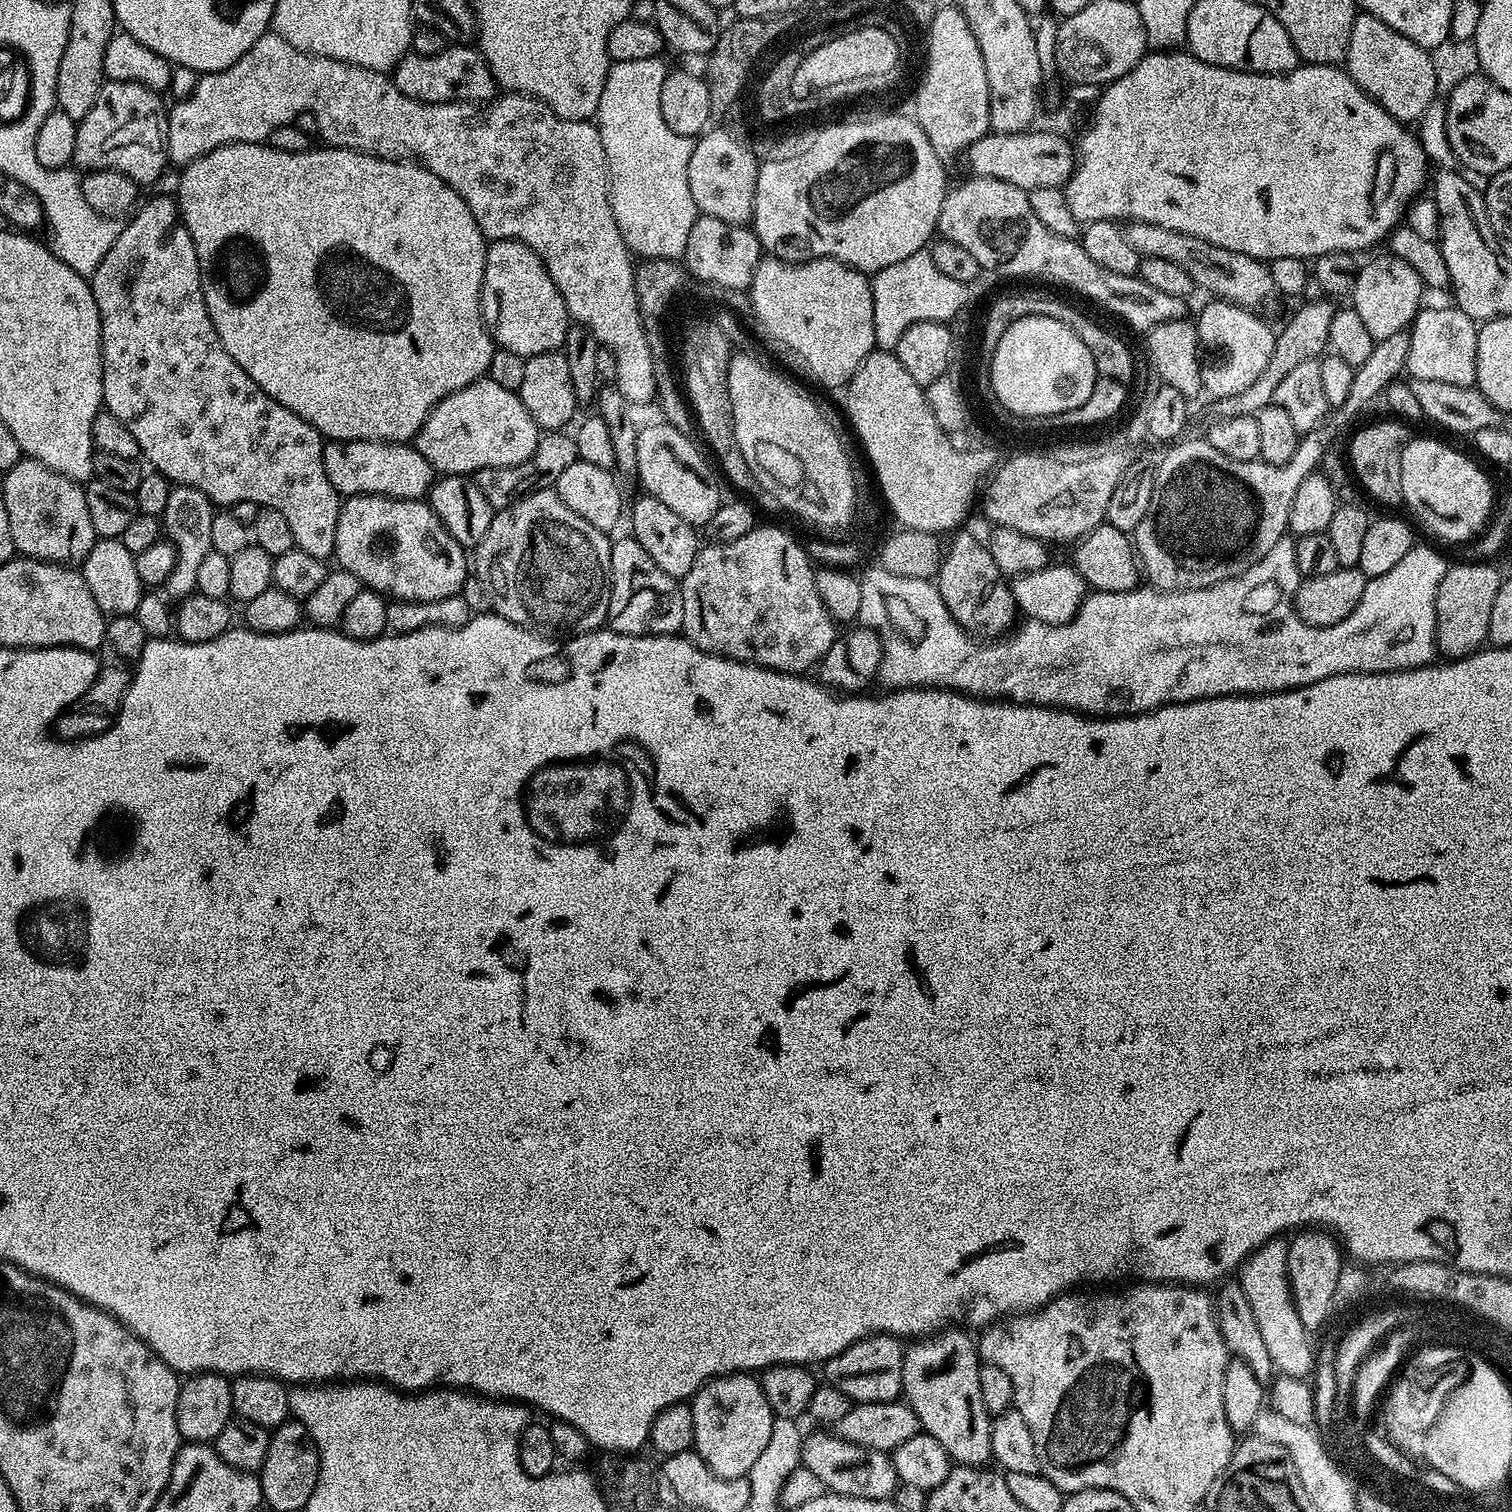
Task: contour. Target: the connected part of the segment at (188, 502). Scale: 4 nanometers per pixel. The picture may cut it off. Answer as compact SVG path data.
M177 484L170 490L170 499L166 502L166 510L162 517L163 535L176 549L173 572L169 574L166 581L169 597L183 598L196 592L198 562L202 562L202 558L206 558L206 554L212 551L210 522L213 515L214 505L212 501L208 499L206 494L202 494L198 488Z

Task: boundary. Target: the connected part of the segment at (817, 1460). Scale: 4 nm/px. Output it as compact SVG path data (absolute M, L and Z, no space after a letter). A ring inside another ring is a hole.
M828 1430L816 1431L820 1432L803 1437L800 1458L803 1467L819 1478L827 1491L871 1500L887 1500L895 1493L898 1481L889 1453L873 1452L854 1442L846 1442Z

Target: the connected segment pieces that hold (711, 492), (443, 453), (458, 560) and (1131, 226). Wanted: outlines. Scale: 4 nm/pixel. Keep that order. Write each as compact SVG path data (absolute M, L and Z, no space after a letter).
M666 422L659 423L648 424L645 428L643 425L636 433L638 454L635 475L640 476L640 484L644 487L641 489L647 495L658 498L658 502L663 502L668 509L674 510L678 518L686 518L688 524L706 526L722 503L720 484L716 481L717 469L707 455L704 457L700 453L701 445L696 445L689 433L679 432Z
M481 378L470 386L442 398L432 407L432 412L420 427L420 433L414 437L414 447L420 451L422 458L430 462L440 474L475 474L483 468L494 466L518 466L518 462L526 462L530 454L538 446L541 429L536 427L534 418L526 410L517 393L498 386L498 382Z
M349 496L340 505L340 517L338 518L338 530L336 531L336 550L334 553L335 563L346 569L354 578L358 578L365 589L379 592L385 598L392 600L417 600L418 602L434 602L438 598L450 598L457 595L460 587L470 575L470 556L469 553L456 541L442 526L442 522L434 514L432 505L423 499L418 500L395 500L393 496Z
M1141 220L1131 221L1127 225L1126 233L1130 246L1138 250L1141 258L1162 258L1176 264L1181 270L1186 270L1186 274L1190 274L1197 289L1205 288L1209 297L1227 300L1229 304L1238 304L1241 308L1252 310L1258 307L1256 305L1264 304L1271 296L1277 295L1268 264L1250 254L1226 250L1226 246L1214 246L1214 242L1206 242L1206 238L1182 234L1178 230L1166 230L1166 226L1154 226Z

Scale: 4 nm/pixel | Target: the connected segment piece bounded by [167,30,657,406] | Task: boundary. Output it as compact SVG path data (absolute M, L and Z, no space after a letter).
M269 30L265 32L262 38L258 38L258 42L254 42L254 46L250 46L250 50L246 50L246 54L242 54L242 58L238 58L238 62L234 62L234 66L230 66L226 70L222 70L221 72L206 72L203 73L199 77L200 80L196 85L192 88L192 93L189 94L185 100L180 100L176 105L173 106L172 112L167 113L168 118L168 158L169 161L173 165L177 164L177 166L183 166L190 163L192 160L196 160L202 154L206 154L210 150L214 150L215 148L221 148L224 144L254 144L257 142L267 141L268 135L272 133L274 130L278 130L278 126L286 126L287 124L291 124L293 122L299 121L300 117L307 114L313 116L316 119L316 126L318 129L318 136L321 136L323 143L325 145L334 147L334 148L352 148L356 152L369 152L372 156L380 156L383 160L398 160L401 162L415 162L420 165L421 168L425 168L426 170L430 170L435 176L438 178L442 178L442 182L446 182L449 184L451 188L457 192L462 199L466 202L466 206L470 206L470 214L474 214L474 218L478 222L478 226L483 230L485 237L489 241L493 240L517 240L518 242L522 242L526 246L530 246L534 250L534 254L538 254L538 258L543 262L546 266L546 270L550 274L550 278L554 282L554 286L558 286L558 290L562 294L562 298L566 302L566 306L568 307L569 317L577 325L583 326L588 329L588 331L594 334L594 338L596 339L597 345L603 346L605 348L609 348L614 354L614 362L618 362L618 374L616 375L616 379L614 381L614 386L617 390L619 390L624 399L628 401L629 405L636 406L636 404L648 404L657 399L656 395L656 379L654 378L654 360L652 359L652 355L650 354L650 346L646 342L646 334L644 333L644 323L642 322L642 318L640 317L640 298L636 294L636 270L634 267L634 256L633 253L628 251L628 247L626 246L626 242L622 238L622 234L618 230L618 222L614 222L614 214L612 213L612 207L610 206L610 198L608 197L608 163L606 162L606 150L602 146L602 138L600 137L599 127L592 120L567 120L566 118L562 118L558 114L554 114L554 110L550 110L550 106L546 106L540 100L536 99L535 96L530 96L522 92L508 92L507 94L501 95L499 98L493 99L491 102L457 102L454 104L423 104L422 102L418 102L414 98L406 98L406 94L402 94L402 90L398 90L398 86L392 80L391 75L375 72L374 70L366 70L362 66L354 66L353 64L347 64L346 62L338 62L337 60L331 60L330 58L326 58L325 56L311 56L309 52L303 52L302 50L298 50L294 46L290 46L290 42L286 42L286 38L282 38L281 36L277 36L275 32Z

